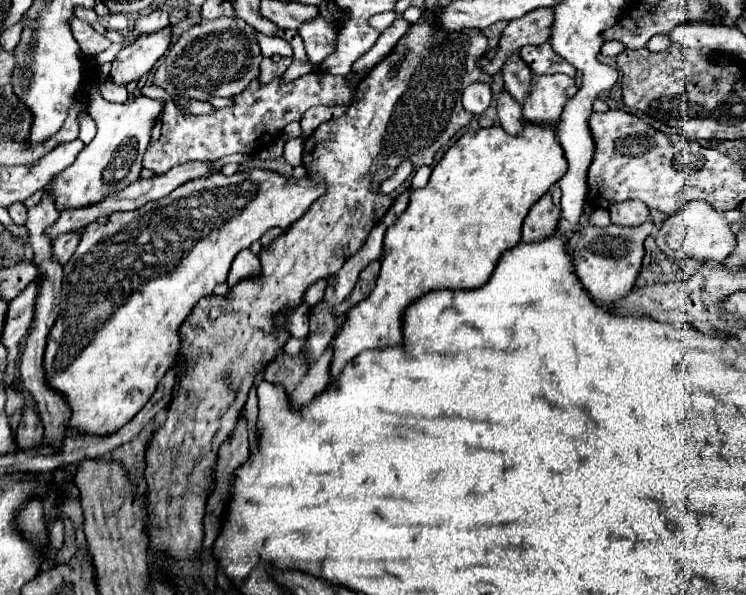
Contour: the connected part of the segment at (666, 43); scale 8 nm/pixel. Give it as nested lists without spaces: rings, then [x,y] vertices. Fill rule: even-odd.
[[[655,35],[648,41],[646,47],[652,52],[666,50],[671,45],[671,40],[667,35]]]

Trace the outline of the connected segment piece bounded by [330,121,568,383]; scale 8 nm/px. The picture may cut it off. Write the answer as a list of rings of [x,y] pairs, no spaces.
[[[526,121],[524,131],[518,137],[508,135],[502,127],[466,131],[432,169],[428,185],[412,193],[408,209],[398,217],[396,225],[386,231],[382,251],[384,261],[376,287],[346,313],[332,343],[334,355],[330,363],[330,383],[336,381],[344,365],[364,349],[404,345],[404,311],[422,295],[440,289],[478,289],[488,283],[502,253],[520,241],[522,219],[528,209],[566,173],[566,167],[554,129],[544,129]]]

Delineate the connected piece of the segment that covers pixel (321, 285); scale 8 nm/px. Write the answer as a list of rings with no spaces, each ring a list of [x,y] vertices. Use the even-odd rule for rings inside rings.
[[[316,281],[314,285],[310,285],[310,287],[306,289],[306,293],[304,293],[304,303],[310,305],[310,307],[316,305],[316,303],[322,299],[324,289],[326,289],[326,281]]]

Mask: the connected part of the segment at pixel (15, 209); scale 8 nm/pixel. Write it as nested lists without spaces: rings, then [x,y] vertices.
[[[12,203],[8,207],[8,211],[10,211],[10,217],[12,217],[12,221],[16,225],[24,225],[26,223],[26,205],[24,203]]]

